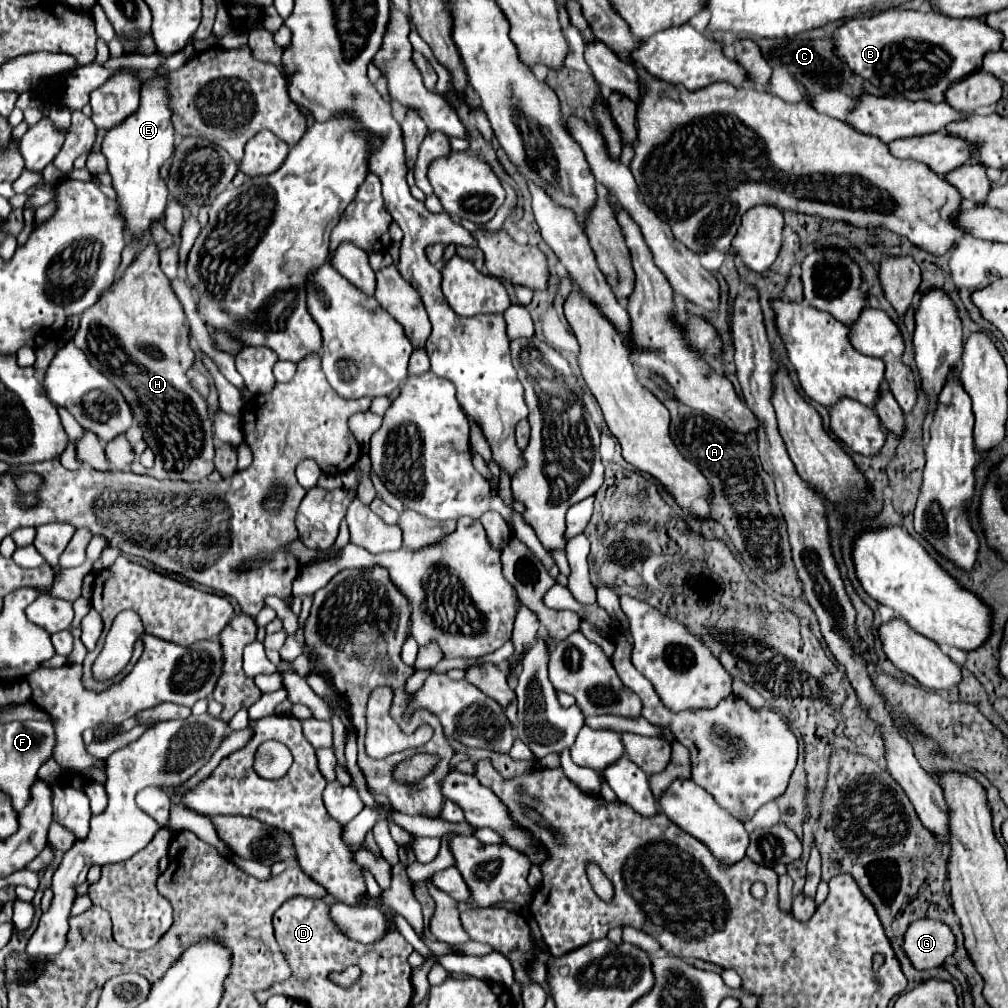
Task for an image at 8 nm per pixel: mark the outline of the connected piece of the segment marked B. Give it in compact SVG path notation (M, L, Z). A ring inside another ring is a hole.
M887 10L875 16L851 18L833 32L837 58L883 94L905 100L943 102L945 90L981 68L985 52L1001 48L1001 32L977 18L949 18L929 12Z

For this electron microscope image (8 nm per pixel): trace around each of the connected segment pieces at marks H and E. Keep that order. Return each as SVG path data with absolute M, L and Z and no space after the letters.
M149 244L135 258L125 274L113 282L113 286L93 308L81 314L81 324L73 342L85 352L89 364L93 364L93 368L97 368L111 384L119 388L119 392L125 396L125 402L133 408L133 418L141 426L143 440L155 452L155 466L149 470L151 476L159 480L171 478L195 482L205 480L213 472L213 422L209 418L205 398L191 386L187 378L187 370L195 362L187 318L181 302L171 290L169 278L159 268L159 250L153 244Z
M157 70L159 78L149 80L141 88L141 106L123 124L107 132L101 154L107 158L107 170L113 178L113 188L117 192L117 208L125 220L125 236L129 240L139 240L143 232L149 232L155 222L165 220L167 204L167 184L161 182L159 168L165 160L173 156L175 150L175 130L171 124L169 92L165 70Z

